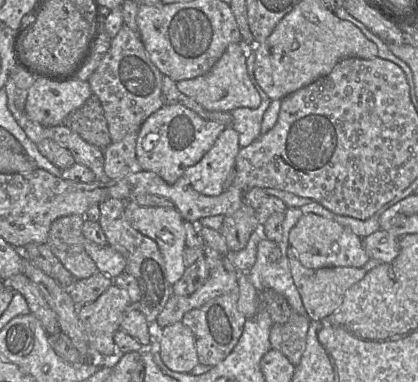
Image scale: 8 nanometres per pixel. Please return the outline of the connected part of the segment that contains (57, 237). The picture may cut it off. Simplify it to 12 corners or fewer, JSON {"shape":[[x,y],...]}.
{"shape":[[85,217],[56,219],[46,245],[75,280],[98,271],[86,252]]}

